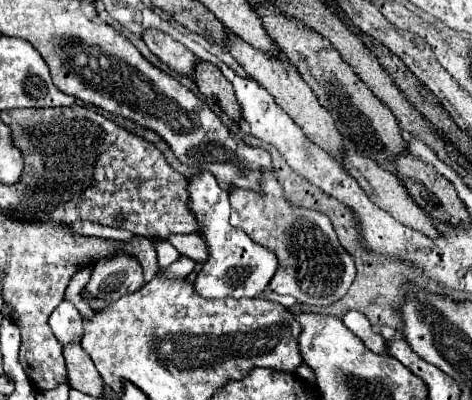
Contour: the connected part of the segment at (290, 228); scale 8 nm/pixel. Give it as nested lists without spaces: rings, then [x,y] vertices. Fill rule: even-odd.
[[[273,169],[261,171],[259,187],[259,191],[241,187],[231,189],[229,223],[277,255],[279,265],[273,279],[269,281],[269,289],[279,295],[291,295],[297,301],[309,305],[331,305],[341,299],[355,277],[355,265],[349,253],[337,241],[327,215],[315,209],[293,205],[285,197],[283,185],[279,183]]]

